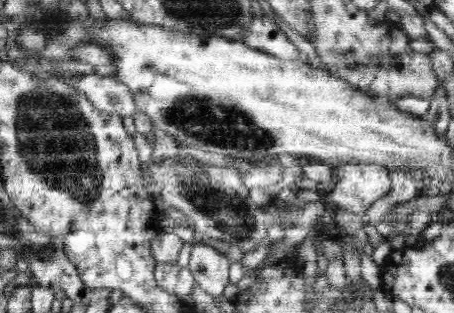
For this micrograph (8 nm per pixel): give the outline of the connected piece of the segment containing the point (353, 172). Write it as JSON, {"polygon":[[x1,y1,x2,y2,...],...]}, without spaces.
{"polygon":[[344,163,335,168,335,173,336,187,330,199,326,200,327,210,332,204,346,213,364,215,392,190,390,175,384,166]]}

